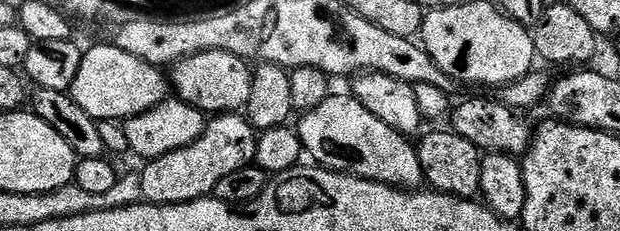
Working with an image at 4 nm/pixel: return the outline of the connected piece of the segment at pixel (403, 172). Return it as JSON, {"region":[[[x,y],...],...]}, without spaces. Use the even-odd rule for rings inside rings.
{"region":[[[331,94],[320,105],[316,105],[310,111],[301,116],[302,119],[296,126],[296,134],[302,143],[302,154],[308,160],[311,159],[315,168],[323,171],[332,171],[335,175],[348,175],[352,179],[366,179],[369,183],[379,183],[385,187],[397,189],[414,189],[423,182],[422,170],[418,164],[418,152],[409,142],[404,141],[403,136],[393,131],[388,125],[376,117],[372,117],[364,105],[360,105],[352,97],[346,99],[342,95]]]}

